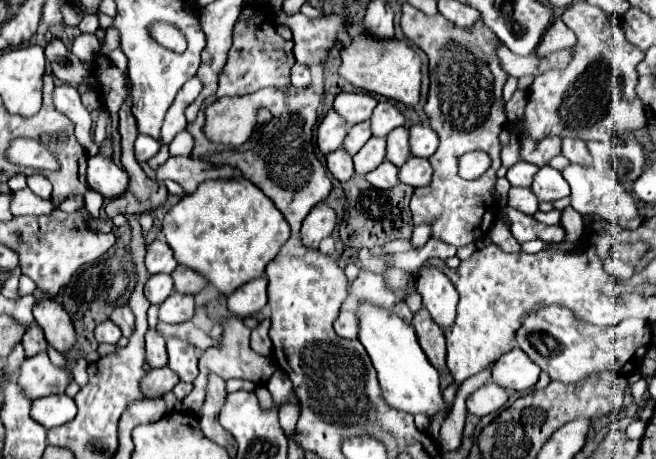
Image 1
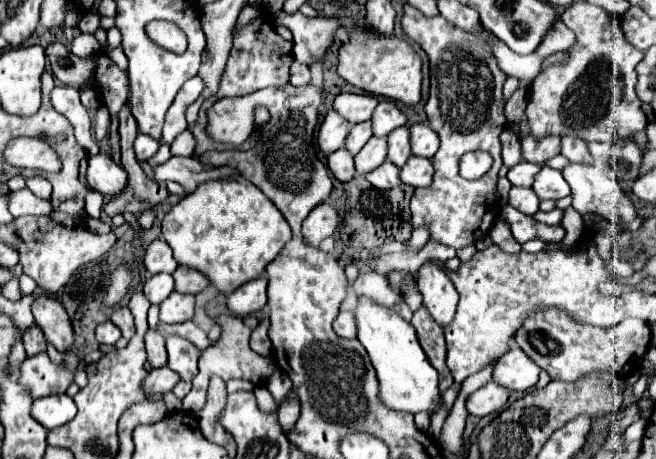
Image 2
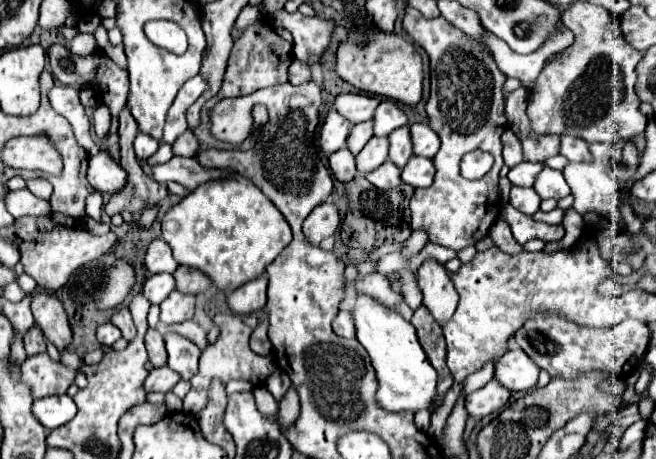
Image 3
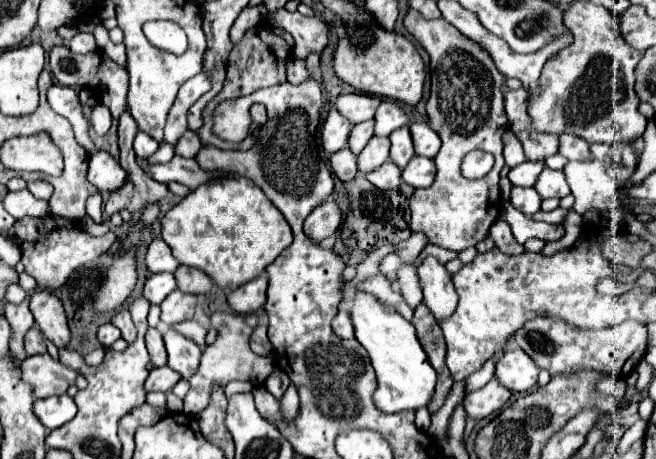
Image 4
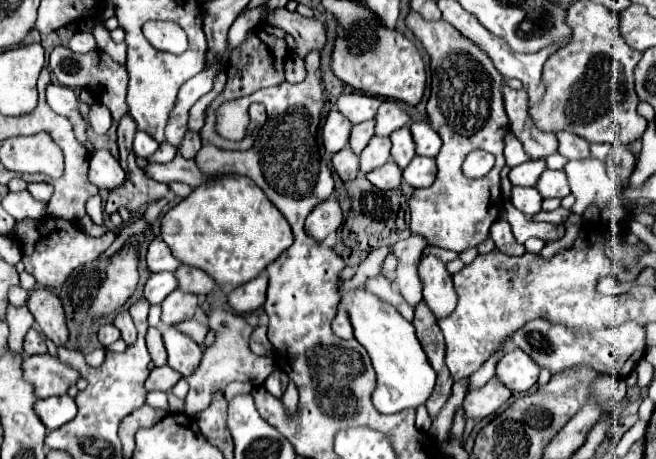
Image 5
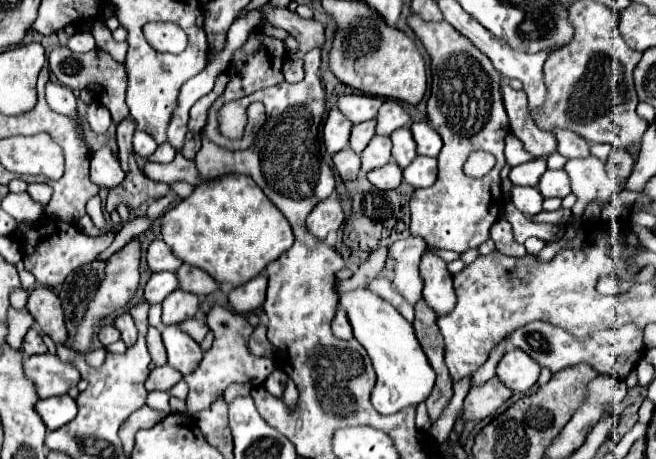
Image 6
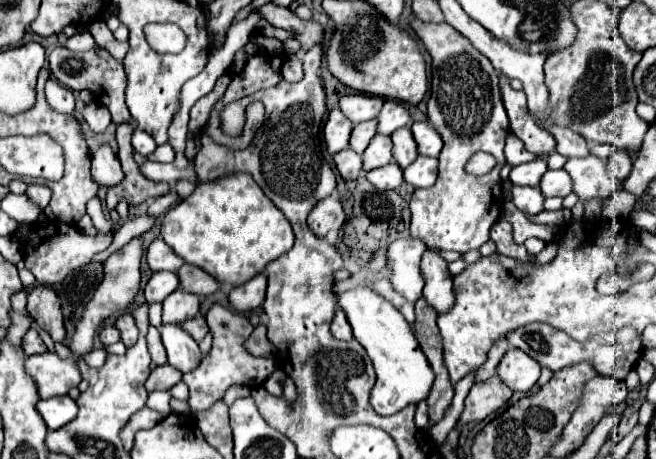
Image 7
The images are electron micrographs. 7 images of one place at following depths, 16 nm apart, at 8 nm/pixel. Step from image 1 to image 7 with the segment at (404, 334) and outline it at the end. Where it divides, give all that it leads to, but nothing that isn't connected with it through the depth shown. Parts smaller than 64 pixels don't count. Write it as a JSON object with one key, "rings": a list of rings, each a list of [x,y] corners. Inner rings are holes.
{"rings":[[[368,284],[340,294],[338,304],[346,312],[348,322],[354,330],[354,338],[366,348],[378,374],[376,386],[370,394],[370,404],[374,410],[382,416],[388,416],[400,412],[410,404],[426,400],[434,384],[434,372],[414,336],[412,326],[404,320],[404,316],[390,302],[372,292]]]}

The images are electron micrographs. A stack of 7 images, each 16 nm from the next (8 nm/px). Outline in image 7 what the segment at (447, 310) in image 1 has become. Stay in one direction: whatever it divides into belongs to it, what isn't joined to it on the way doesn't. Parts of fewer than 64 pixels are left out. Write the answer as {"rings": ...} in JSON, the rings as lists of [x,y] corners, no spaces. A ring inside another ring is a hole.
{"rings":[[[426,250],[420,262],[420,272],[424,278],[424,298],[438,312],[450,312],[454,304],[452,290],[452,274],[448,272],[448,264],[434,252]]]}

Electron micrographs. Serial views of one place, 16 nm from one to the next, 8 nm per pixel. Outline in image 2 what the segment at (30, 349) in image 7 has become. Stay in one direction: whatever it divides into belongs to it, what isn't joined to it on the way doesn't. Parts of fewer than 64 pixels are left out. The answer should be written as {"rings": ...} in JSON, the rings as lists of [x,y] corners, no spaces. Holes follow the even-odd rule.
{"rings":[[[34,324],[30,326],[24,336],[22,336],[22,344],[26,348],[26,356],[36,356],[40,352],[46,352],[46,338],[42,334],[42,330]]]}

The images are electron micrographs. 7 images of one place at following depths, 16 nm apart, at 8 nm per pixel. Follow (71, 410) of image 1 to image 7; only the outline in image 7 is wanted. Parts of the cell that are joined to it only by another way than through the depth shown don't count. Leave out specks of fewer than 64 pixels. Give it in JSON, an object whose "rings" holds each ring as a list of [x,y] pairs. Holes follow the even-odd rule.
{"rings":[[[70,396],[40,400],[36,404],[36,408],[38,408],[38,414],[42,416],[42,420],[46,422],[48,430],[58,430],[60,426],[74,420],[78,414],[78,406]]]}

